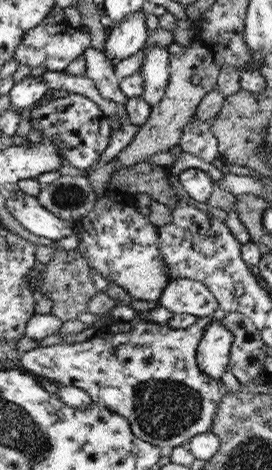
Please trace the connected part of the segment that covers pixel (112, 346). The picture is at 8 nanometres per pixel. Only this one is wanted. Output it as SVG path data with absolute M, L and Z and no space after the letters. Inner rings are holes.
M134 317L129 322L117 320L105 328L100 327L90 340L37 347L28 351L23 354L21 368L58 385L84 389L92 402L96 401L99 406L105 406L129 419L133 433L139 439L145 439L161 448L176 448L186 445L193 437L210 431L223 397L232 393L222 380L206 375L196 364L198 344L210 322L211 317L197 317L192 326L183 330L170 328L166 322L152 322L140 317Z

